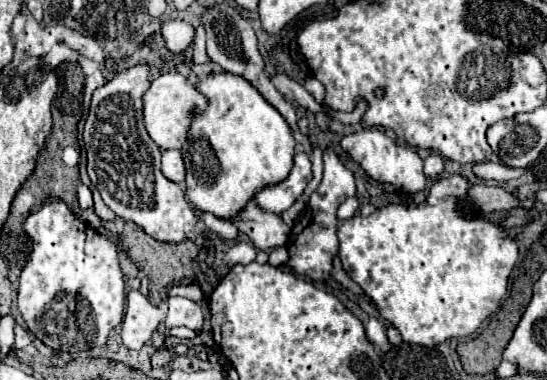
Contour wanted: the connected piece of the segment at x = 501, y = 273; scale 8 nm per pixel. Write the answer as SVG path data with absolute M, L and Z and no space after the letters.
M461 174L439 178L421 206L389 204L367 218L355 214L339 224L339 258L343 268L377 304L381 316L399 328L405 342L433 348L453 336L469 336L499 308L499 300L507 292L507 280L519 256L517 244L513 238L505 238L499 226L461 214L457 196L465 196L467 190L469 184Z

